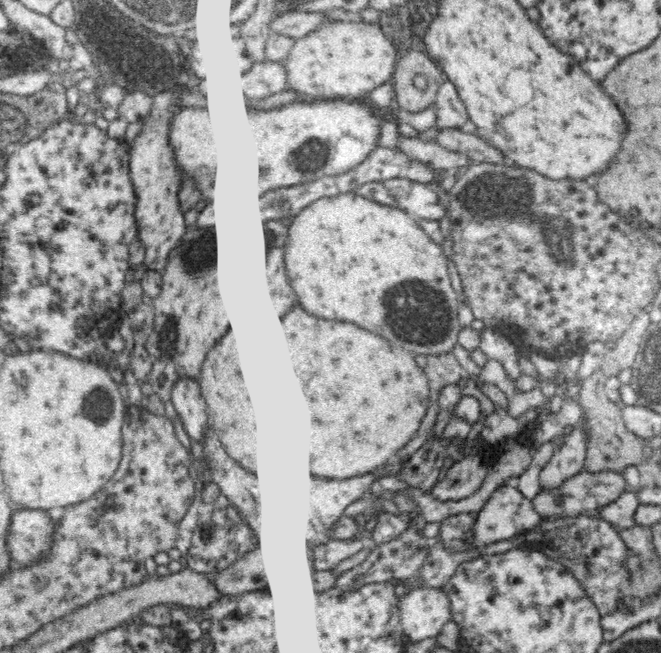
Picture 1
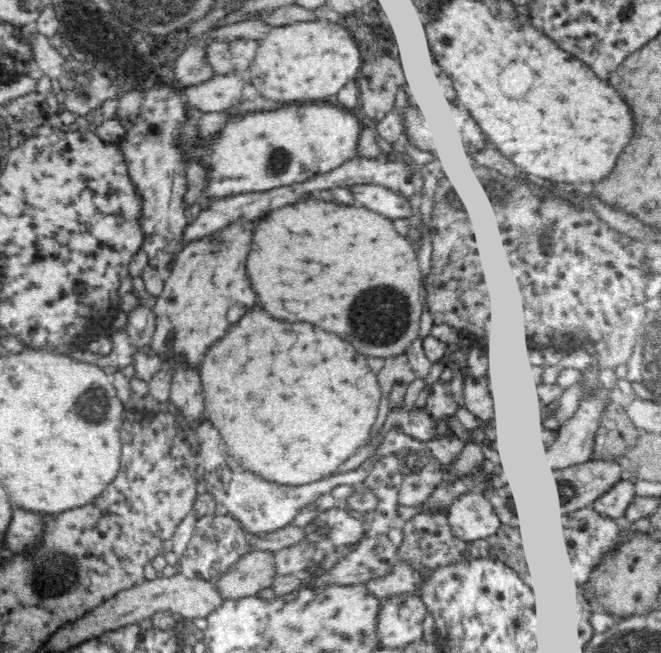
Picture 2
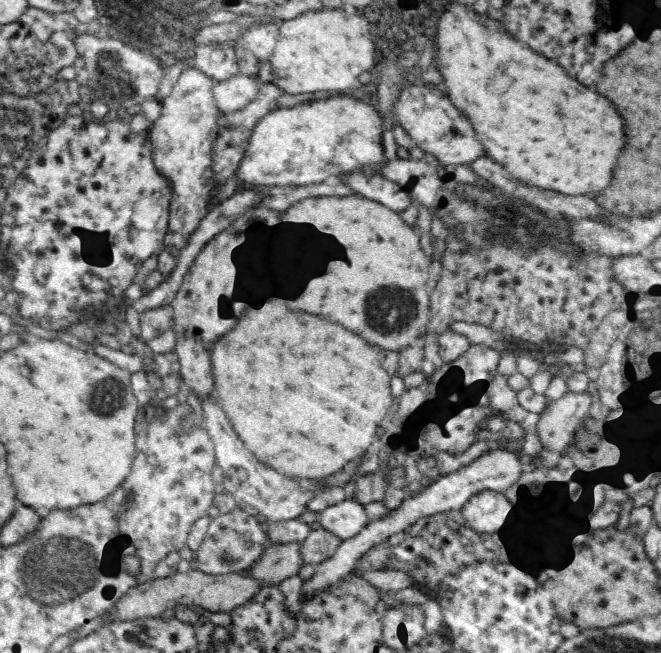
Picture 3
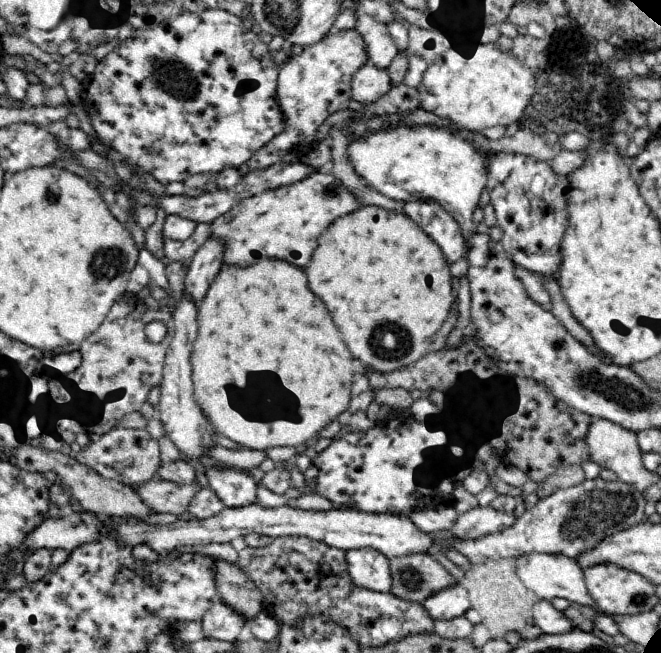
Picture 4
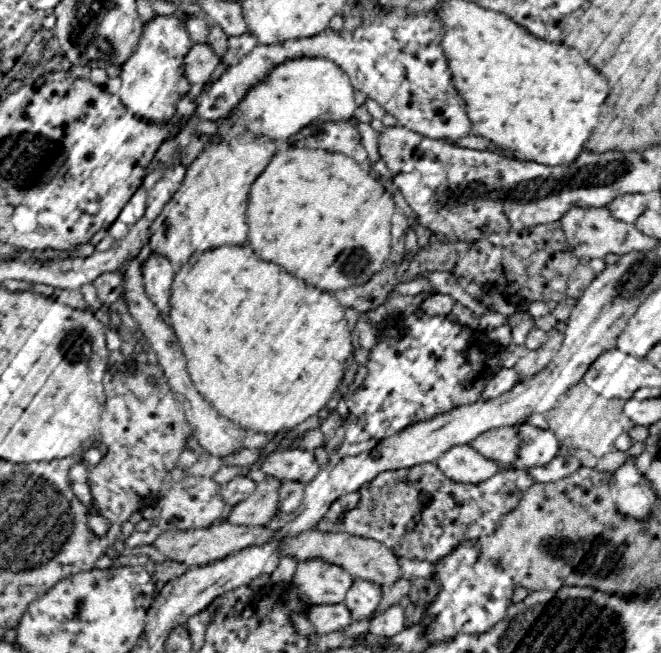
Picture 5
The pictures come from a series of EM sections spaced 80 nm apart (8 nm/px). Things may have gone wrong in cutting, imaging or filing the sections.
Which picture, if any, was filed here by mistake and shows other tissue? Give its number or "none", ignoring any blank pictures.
none

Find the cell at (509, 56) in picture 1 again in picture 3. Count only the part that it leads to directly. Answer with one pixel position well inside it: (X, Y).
(547, 130)

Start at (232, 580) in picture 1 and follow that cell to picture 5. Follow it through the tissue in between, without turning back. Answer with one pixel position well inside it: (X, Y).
(256, 510)

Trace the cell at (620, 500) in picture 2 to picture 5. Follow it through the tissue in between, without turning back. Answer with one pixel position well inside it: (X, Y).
(537, 446)

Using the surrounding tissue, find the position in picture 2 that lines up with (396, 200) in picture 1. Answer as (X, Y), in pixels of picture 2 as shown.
(370, 205)

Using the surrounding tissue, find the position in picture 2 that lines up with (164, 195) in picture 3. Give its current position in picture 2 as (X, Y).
(143, 201)

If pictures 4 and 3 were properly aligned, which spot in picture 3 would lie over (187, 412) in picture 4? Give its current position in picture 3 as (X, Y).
(256, 476)

